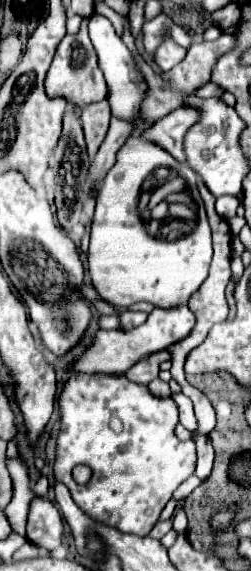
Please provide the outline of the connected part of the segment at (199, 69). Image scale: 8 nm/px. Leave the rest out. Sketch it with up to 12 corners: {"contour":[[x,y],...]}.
{"contour":[[129,20],[121,40],[147,80],[143,120],[159,120],[209,82],[211,66],[235,44],[231,34],[195,42],[169,76],[137,52]]}

